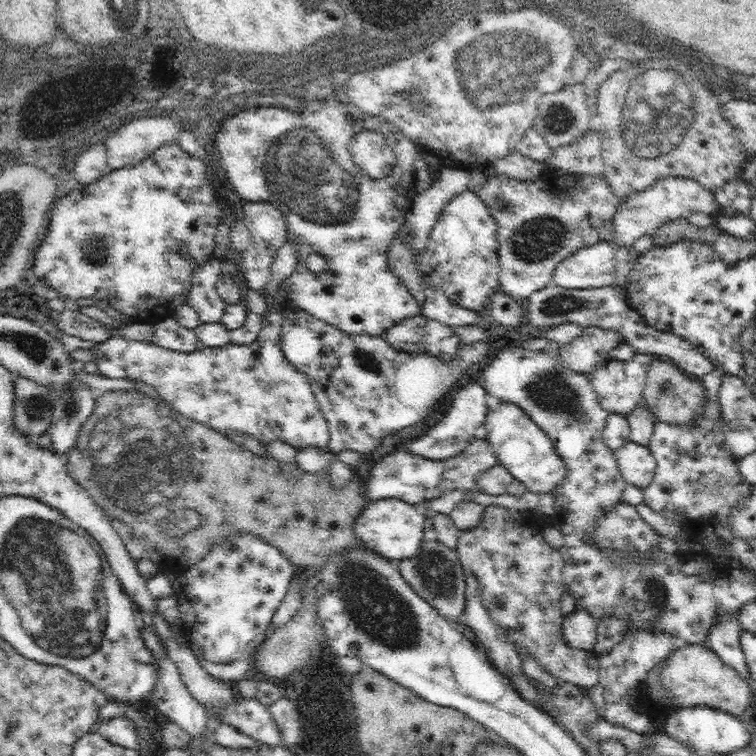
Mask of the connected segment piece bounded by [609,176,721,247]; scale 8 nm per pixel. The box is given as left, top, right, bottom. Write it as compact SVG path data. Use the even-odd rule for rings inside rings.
M676 176L663 177L653 185L646 186L642 191L633 190L624 197L612 218L611 229L614 233L613 241L630 247L640 236L653 235L665 222L676 218L688 220L693 212L713 215L721 210L715 194L703 188L697 181Z

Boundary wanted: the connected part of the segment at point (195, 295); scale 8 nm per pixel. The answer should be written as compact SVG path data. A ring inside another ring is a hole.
M211 259L192 271L192 286L187 299L202 323L220 323L225 302L218 296L216 281L221 273L221 260Z

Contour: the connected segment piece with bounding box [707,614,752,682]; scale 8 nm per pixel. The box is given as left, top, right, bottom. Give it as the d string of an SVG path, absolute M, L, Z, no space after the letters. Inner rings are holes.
M720 614L718 622L707 634L707 643L725 664L738 671L742 679L752 682L749 669L746 667L746 657L741 648L741 632L740 624L735 618L727 614Z

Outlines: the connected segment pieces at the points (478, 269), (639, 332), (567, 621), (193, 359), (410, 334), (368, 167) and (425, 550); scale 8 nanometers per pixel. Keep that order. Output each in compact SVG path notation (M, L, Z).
M467 189L450 199L430 231L424 252L417 256L423 286L426 289L430 286L440 289L454 304L464 308L477 311L488 304L491 294L499 289L499 242L496 229L496 221L491 217L488 207L473 190Z
M555 284L533 292L528 298L525 322L534 328L545 329L566 323L578 323L581 327L598 326L616 331L638 353L662 355L672 358L675 364L690 376L701 378L714 369L713 362L686 339L674 333L662 332L648 326L632 308L624 288L614 284L600 288L564 288Z
M577 608L563 618L563 637L570 647L593 652L598 636L597 620L588 611Z
M266 283L265 289L261 295L268 303L272 304L272 306L270 306L270 308L264 314L261 314L262 328L260 329L256 340L250 344L239 345L230 342L224 346L202 347L200 350L182 352L158 346L154 341L152 341L153 325L138 323L137 321L130 322L120 328L117 335L112 334L110 338L107 338L101 343L95 343L95 345L91 348L94 352L94 358L98 367L98 372L100 375L106 376L108 378L131 378L131 380L142 380L142 382L145 382L148 384L148 386L155 388L160 398L163 398L166 404L170 405L176 412L178 412L178 415L182 415L188 420L192 419L196 422L209 425L218 433L222 433L222 435L226 435L228 432L240 432L240 434L246 434L246 436L252 436L252 438L256 438L256 440L261 442L262 445L270 444L270 442L276 442L276 440L279 440L280 442L291 444L296 449L310 448L310 446L315 446L316 448L326 450L329 448L328 444L330 440L329 426L326 422L326 417L324 417L324 413L322 413L320 410L318 401L316 400L311 384L309 383L309 379L302 371L294 368L294 365L286 358L286 355L281 349L282 306L280 304L276 304L276 300L274 298L276 290L278 290L279 287L280 286L276 286L276 284Z
M422 314L404 318L386 330L382 337L396 350L428 353L443 361L450 360L461 343L454 327Z
M370 130L359 132L356 137L353 137L349 150L352 161L369 178L380 180L392 174L396 156L390 142L381 133Z
M430 534L422 540L418 554L402 559L398 564L401 575L414 593L426 600L441 616L457 625L462 624L466 608L466 572L461 566L457 549L438 542Z

